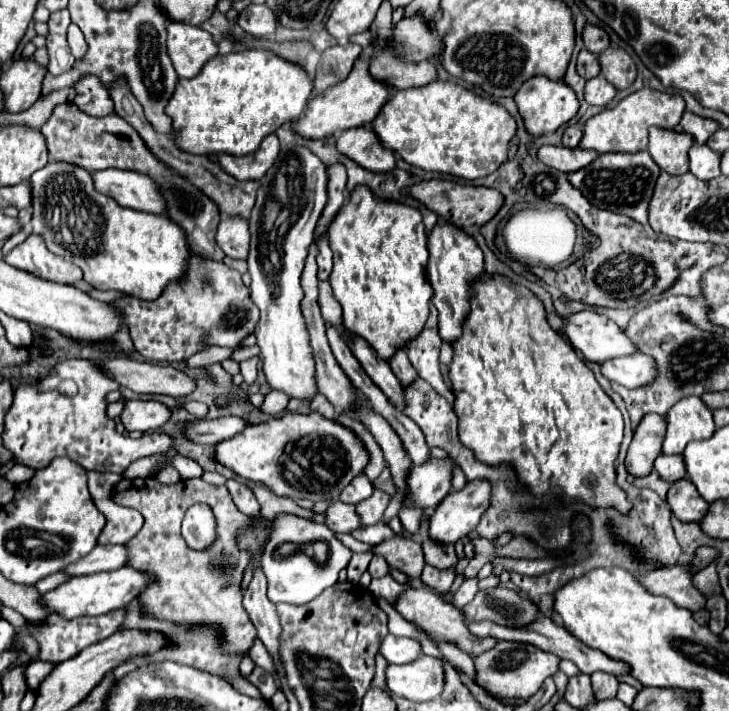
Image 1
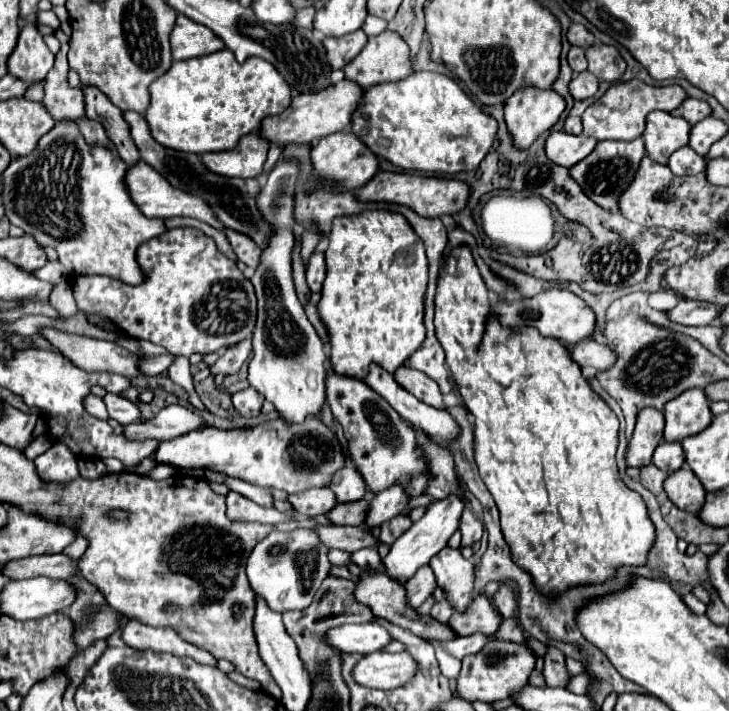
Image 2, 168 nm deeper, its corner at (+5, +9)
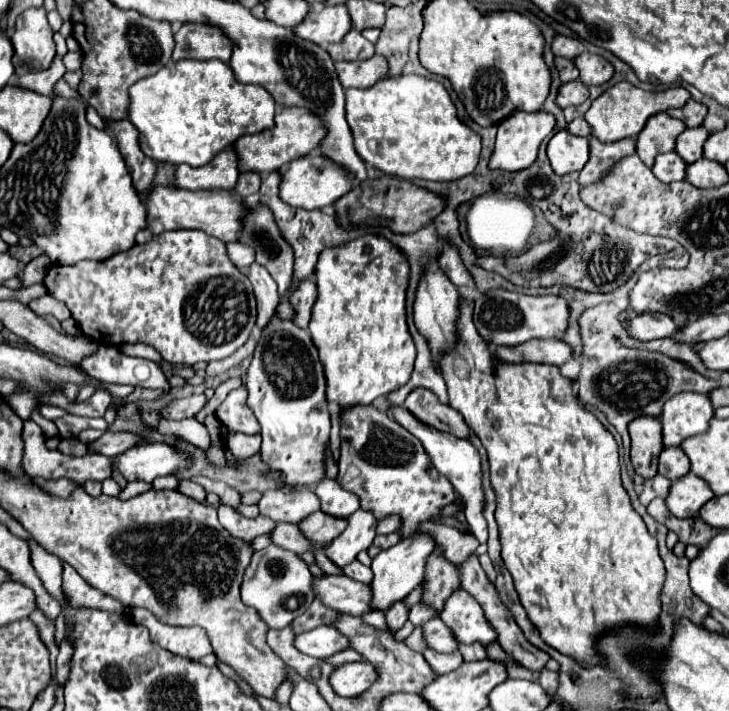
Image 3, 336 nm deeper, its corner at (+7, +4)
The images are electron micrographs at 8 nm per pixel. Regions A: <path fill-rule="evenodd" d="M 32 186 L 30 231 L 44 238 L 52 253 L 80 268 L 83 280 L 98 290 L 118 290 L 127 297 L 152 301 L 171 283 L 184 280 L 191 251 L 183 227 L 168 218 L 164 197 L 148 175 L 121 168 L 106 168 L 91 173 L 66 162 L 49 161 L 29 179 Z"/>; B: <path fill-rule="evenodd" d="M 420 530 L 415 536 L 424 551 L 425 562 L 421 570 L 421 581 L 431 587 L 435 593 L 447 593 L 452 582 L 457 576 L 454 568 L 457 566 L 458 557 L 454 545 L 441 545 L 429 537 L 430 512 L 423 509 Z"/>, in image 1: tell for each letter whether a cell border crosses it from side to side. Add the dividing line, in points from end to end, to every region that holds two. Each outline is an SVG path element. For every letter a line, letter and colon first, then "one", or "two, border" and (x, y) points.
A: two, border (91, 173), (90, 177), (94, 188), (100, 193), (111, 197), (120, 205), (163, 214)
B: two, border (427, 564), (435, 568), (453, 568)

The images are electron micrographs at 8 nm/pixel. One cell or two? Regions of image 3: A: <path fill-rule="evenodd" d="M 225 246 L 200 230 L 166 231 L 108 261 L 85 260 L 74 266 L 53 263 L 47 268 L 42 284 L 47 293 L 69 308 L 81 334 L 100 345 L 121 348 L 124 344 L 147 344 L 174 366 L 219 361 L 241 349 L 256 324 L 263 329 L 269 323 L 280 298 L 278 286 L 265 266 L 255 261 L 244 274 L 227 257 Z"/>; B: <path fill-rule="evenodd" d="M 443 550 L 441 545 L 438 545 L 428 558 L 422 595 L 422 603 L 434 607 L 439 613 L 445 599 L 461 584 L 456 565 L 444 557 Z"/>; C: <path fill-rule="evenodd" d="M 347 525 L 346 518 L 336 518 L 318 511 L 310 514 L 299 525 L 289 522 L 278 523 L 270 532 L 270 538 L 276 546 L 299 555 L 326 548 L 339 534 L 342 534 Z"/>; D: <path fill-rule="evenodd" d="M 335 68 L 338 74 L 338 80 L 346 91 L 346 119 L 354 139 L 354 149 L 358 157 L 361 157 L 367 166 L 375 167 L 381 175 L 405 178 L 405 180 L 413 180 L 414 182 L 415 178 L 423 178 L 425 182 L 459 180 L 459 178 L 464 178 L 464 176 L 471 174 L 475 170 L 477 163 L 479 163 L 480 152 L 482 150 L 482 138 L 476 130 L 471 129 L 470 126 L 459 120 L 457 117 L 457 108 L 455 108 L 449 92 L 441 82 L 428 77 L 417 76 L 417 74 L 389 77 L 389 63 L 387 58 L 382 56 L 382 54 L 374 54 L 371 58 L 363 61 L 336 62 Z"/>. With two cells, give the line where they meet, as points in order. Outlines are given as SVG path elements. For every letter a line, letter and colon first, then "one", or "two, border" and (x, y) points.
A: two, border (246, 273), (245, 276), (249, 280), (255, 299), (256, 323)
B: one
C: two, border (299, 525), (298, 528), (313, 544), (315, 549)
D: two, border (388, 77), (383, 77), (369, 87), (350, 87), (346, 91)

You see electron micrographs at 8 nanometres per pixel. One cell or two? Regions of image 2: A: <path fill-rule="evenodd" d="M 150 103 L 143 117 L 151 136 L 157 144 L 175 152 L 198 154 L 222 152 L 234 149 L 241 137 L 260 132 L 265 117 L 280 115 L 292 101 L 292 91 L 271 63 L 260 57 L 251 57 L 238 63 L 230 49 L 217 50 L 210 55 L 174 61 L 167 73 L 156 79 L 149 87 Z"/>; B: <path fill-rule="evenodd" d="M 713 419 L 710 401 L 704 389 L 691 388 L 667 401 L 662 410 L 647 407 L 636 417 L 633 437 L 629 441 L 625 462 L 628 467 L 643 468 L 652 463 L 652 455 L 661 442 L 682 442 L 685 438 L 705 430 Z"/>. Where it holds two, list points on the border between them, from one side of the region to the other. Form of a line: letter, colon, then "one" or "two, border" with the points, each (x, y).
A: one
B: two, border (662, 410), (664, 425), (664, 439)

